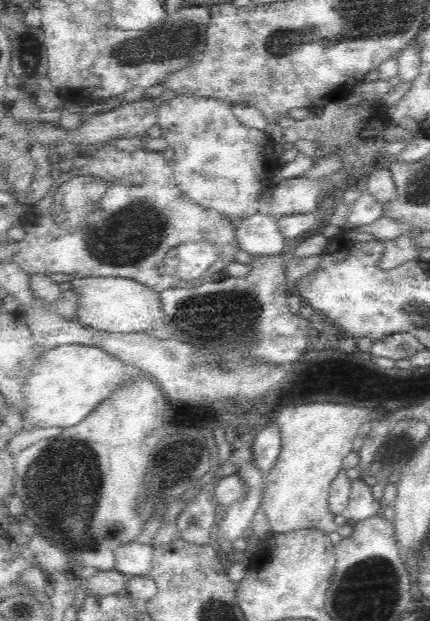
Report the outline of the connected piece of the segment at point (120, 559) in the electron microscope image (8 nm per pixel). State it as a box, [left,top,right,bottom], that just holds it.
[115,540,154,577]

